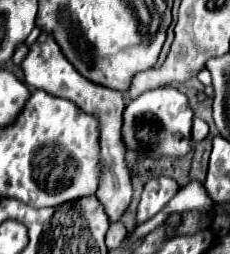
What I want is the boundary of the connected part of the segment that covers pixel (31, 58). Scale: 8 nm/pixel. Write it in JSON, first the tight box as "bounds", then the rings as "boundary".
{"bounds":[20,32,132,224],"boundary":[[[42,32],[38,36],[38,40],[30,46],[30,52],[22,60],[20,68],[24,72],[24,82],[28,88],[44,90],[52,96],[62,96],[66,100],[72,100],[84,112],[94,114],[100,120],[100,128],[102,128],[100,130],[100,154],[102,154],[104,170],[102,170],[96,198],[106,208],[106,216],[108,216],[110,224],[118,222],[132,202],[132,182],[130,182],[130,174],[128,174],[126,164],[124,164],[124,150],[126,148],[122,142],[122,112],[126,108],[124,94],[118,90],[102,88],[98,84],[90,84],[86,78],[82,78],[74,70],[74,66],[66,60],[60,46],[54,42],[52,34],[48,34],[48,32]]]}

